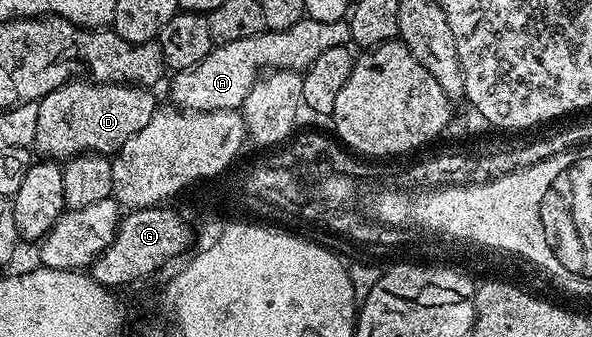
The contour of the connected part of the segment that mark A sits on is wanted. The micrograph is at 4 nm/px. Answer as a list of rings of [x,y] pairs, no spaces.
[[[306,17],[296,23],[296,27],[288,27],[284,31],[263,31],[260,35],[252,35],[248,39],[235,39],[232,43],[215,45],[204,60],[196,63],[196,67],[177,70],[171,76],[174,77],[170,81],[170,97],[174,100],[171,102],[177,108],[188,109],[191,113],[207,113],[221,109],[238,111],[241,110],[244,99],[248,99],[248,91],[252,91],[264,71],[304,71],[316,59],[316,55],[320,55],[320,51],[328,51],[328,47],[350,44],[349,20],[320,23],[316,19]]]

